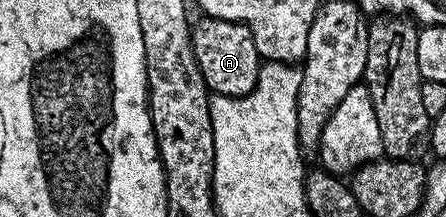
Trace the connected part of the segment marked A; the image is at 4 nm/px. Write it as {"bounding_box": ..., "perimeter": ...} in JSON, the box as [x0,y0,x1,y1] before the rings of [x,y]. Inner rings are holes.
{"bounding_box":[192,18,263,95],"perimeter":[[[202,18],[202,23],[192,28],[195,61],[205,78],[205,86],[219,95],[250,95],[257,85],[263,66],[261,54],[249,27],[226,19]]]}

